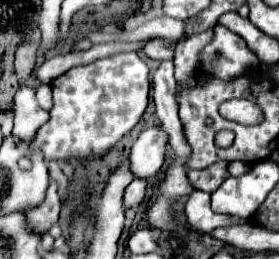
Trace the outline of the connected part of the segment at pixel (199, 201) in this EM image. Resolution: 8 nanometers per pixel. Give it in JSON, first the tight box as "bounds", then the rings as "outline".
{"bounds":[185,191,231,233],"outline":[[[193,191],[187,205],[185,215],[189,225],[199,233],[211,233],[217,227],[225,227],[231,223],[231,217],[213,213],[209,207],[209,193],[205,191]]]}

